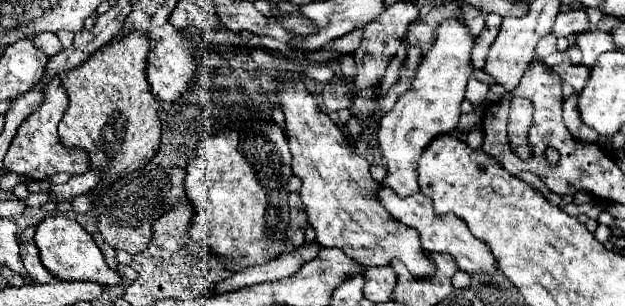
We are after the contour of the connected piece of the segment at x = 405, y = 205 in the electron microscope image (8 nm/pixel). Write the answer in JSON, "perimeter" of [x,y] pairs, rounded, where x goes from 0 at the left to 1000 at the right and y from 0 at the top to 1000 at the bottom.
{"perimeter":[[[606,611],[600,624],[600,644],[610,657],[610,670],[635,716],[645,722],[654,742],[664,742],[670,755],[674,775],[674,807],[680,820],[702,820],[702,827],[718,827],[728,840],[731,866],[738,886],[744,892],[766,892],[766,899],[789,899],[795,879],[795,853],[789,840],[789,827],[782,820],[782,807],[776,807],[773,788],[760,781],[757,761],[750,755],[750,742],[725,696],[696,696],[693,663],[686,657],[686,644],[680,644],[677,631],[664,631],[661,644],[635,644],[622,611]]]}

